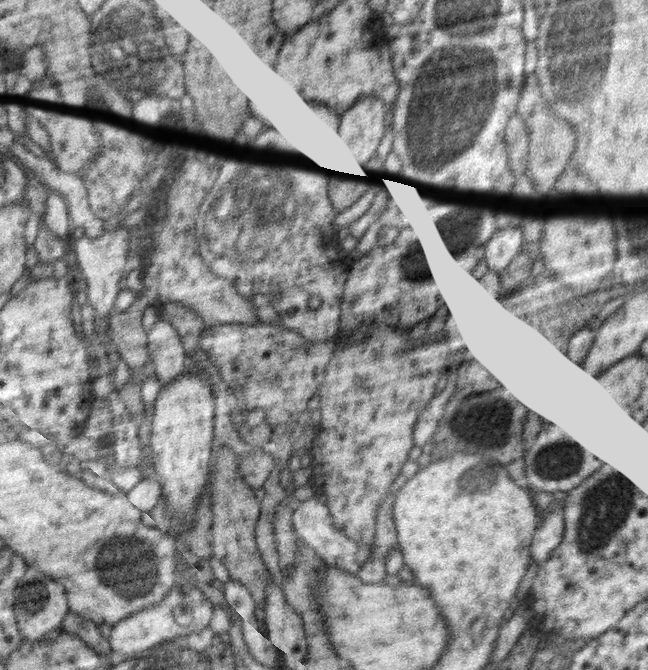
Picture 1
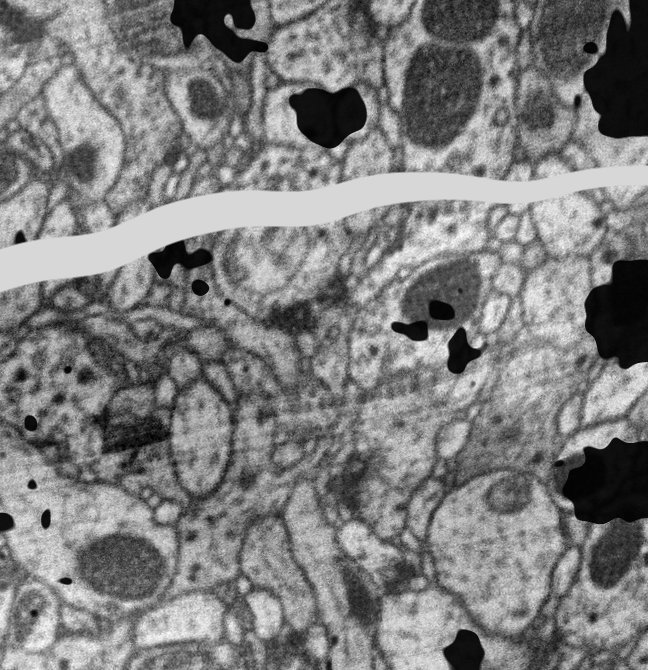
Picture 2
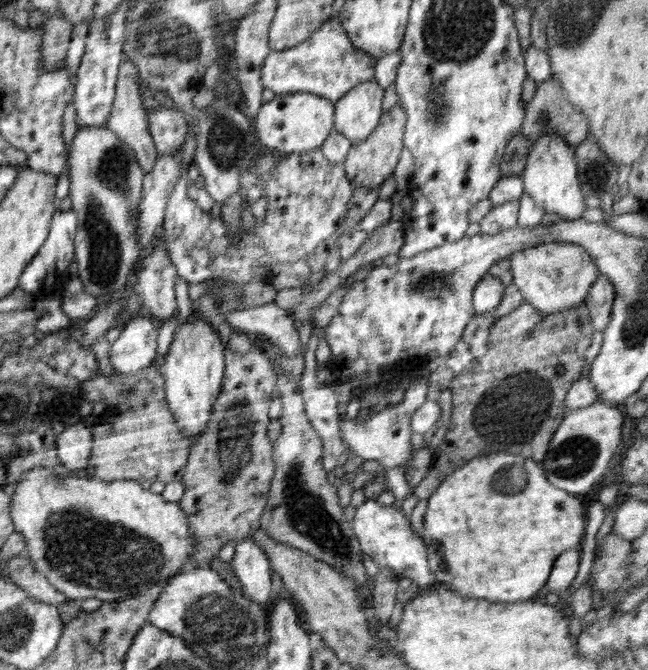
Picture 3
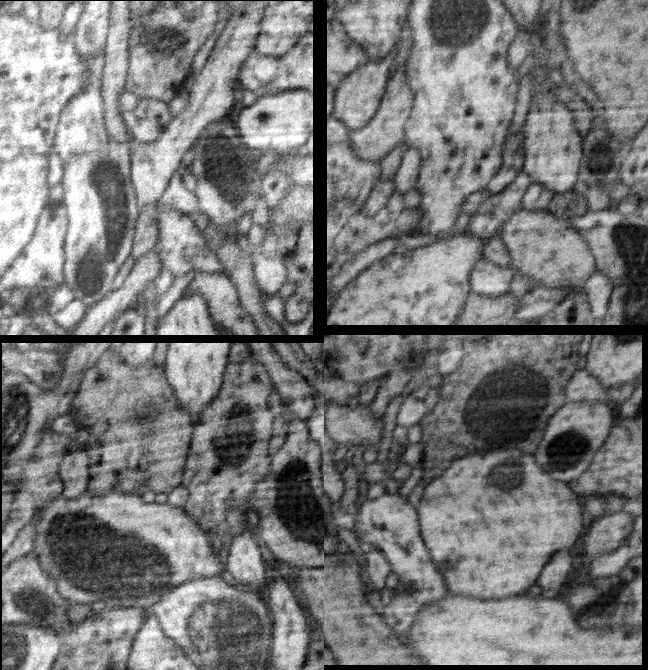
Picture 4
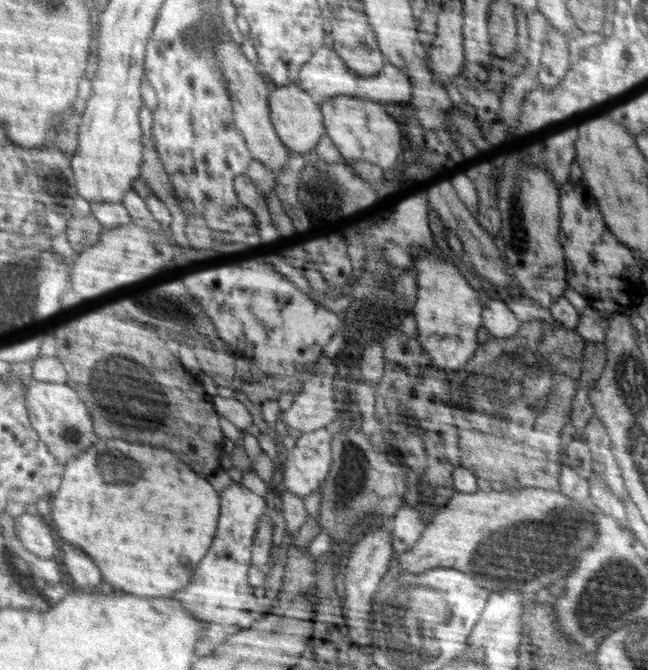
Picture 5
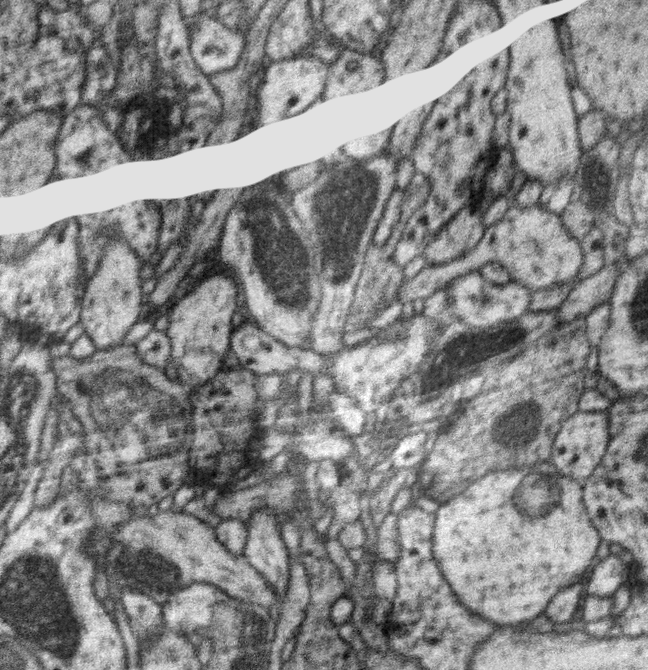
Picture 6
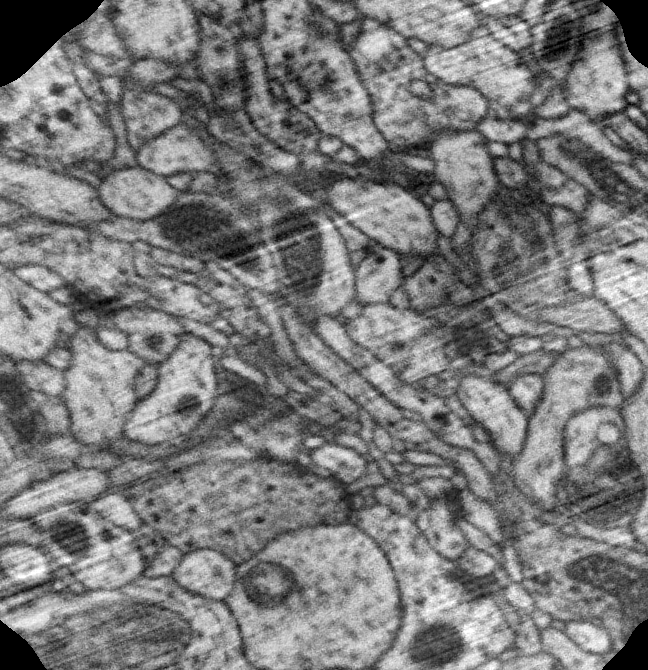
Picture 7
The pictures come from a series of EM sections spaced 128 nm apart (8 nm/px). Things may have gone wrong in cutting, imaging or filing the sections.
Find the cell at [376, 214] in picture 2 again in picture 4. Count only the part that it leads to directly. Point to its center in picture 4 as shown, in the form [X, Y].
[386, 130]

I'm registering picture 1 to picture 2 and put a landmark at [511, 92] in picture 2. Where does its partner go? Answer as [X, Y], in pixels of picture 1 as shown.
[519, 103]

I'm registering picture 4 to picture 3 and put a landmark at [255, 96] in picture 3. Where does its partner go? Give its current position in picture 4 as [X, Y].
[244, 97]

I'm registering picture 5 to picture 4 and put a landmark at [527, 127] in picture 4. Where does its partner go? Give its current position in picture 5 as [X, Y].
[128, 153]

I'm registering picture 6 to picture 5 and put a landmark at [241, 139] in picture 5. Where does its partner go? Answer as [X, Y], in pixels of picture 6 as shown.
[421, 144]

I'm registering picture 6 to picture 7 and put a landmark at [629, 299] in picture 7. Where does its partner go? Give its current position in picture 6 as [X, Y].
[80, 528]

